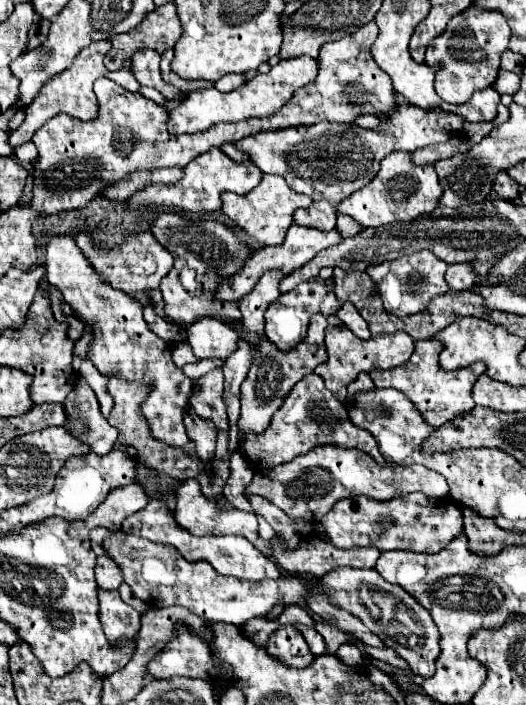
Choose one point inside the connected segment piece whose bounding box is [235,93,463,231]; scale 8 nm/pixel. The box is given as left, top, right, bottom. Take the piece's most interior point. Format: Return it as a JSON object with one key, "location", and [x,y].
{"location":[328,161]}

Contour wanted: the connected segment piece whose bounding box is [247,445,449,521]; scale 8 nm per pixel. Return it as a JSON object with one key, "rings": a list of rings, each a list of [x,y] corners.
{"rings":[[[333,445],[315,447],[307,455],[299,455],[291,463],[281,463],[279,467],[267,467],[267,471],[257,471],[251,485],[247,487],[247,493],[269,499],[291,519],[305,521],[321,519],[339,499],[367,495],[377,501],[387,501],[413,491],[421,491],[427,497],[443,497],[447,495],[449,487],[439,473],[423,465],[379,467],[379,463],[371,459],[371,455],[359,449],[341,449]]]}

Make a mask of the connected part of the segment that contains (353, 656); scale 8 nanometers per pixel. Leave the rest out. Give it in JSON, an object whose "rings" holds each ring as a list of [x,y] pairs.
{"rings":[[[341,645],[337,651],[337,657],[347,665],[363,665],[363,651],[357,645]]]}

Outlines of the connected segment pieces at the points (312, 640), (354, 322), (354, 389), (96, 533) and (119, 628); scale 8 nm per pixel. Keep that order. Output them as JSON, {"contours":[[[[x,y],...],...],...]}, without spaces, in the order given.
{"contours":[[[[295,625],[295,629],[299,629],[301,633],[303,633],[303,637],[305,637],[305,641],[309,643],[309,649],[313,651],[313,655],[323,655],[323,653],[327,653],[327,645],[325,645],[325,641],[323,641],[323,637],[315,631],[315,629],[305,629],[303,625]]],[[[341,307],[337,317],[347,325],[351,327],[351,331],[355,331],[355,335],[359,335],[359,339],[369,339],[371,337],[371,331],[367,327],[367,323],[363,321],[363,317],[359,315],[359,311],[355,311],[353,307]]],[[[363,373],[363,375],[357,375],[355,383],[351,383],[351,385],[347,387],[347,391],[349,391],[349,397],[353,397],[355,393],[359,393],[359,391],[369,391],[369,389],[373,389],[373,387],[375,387],[375,385],[373,385],[371,377],[369,377],[367,373]]],[[[95,527],[93,531],[91,531],[91,549],[95,551],[95,555],[103,555],[103,545],[101,545],[101,541],[105,539],[105,535],[109,535],[111,531],[107,531],[105,527]]],[[[99,591],[101,625],[107,641],[117,647],[121,641],[135,641],[141,627],[141,613],[123,603],[119,591]]]]}

